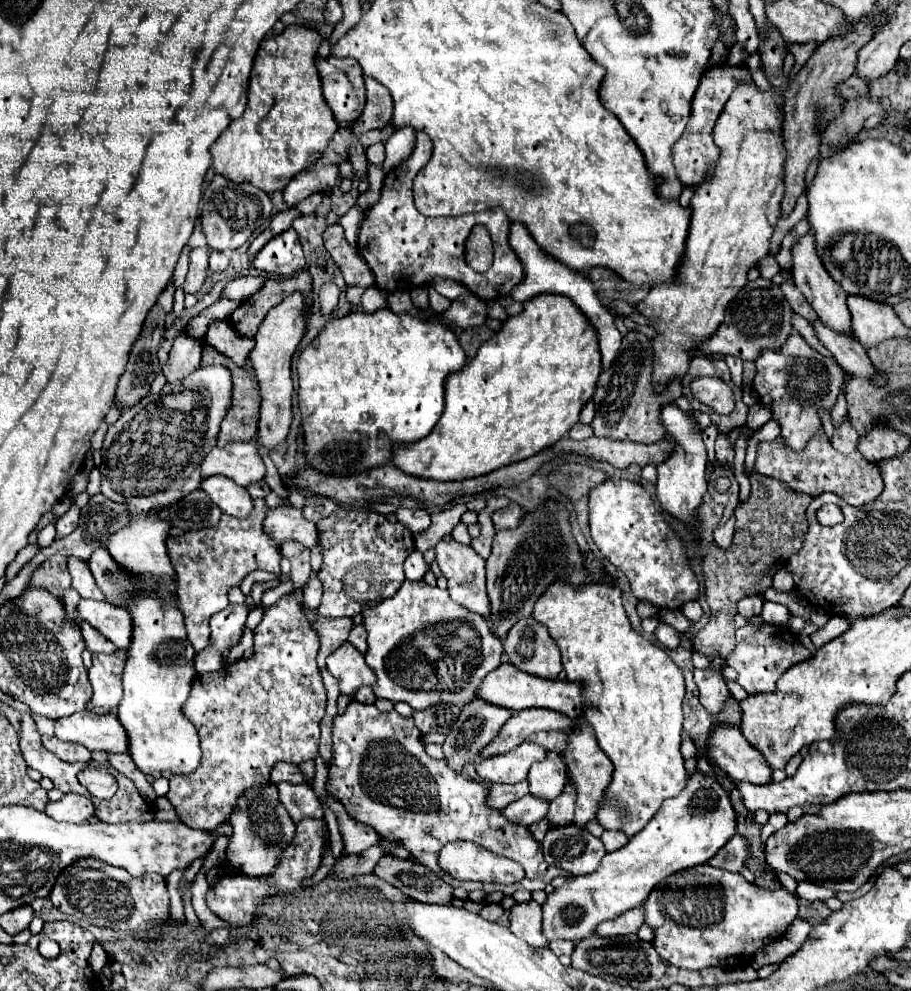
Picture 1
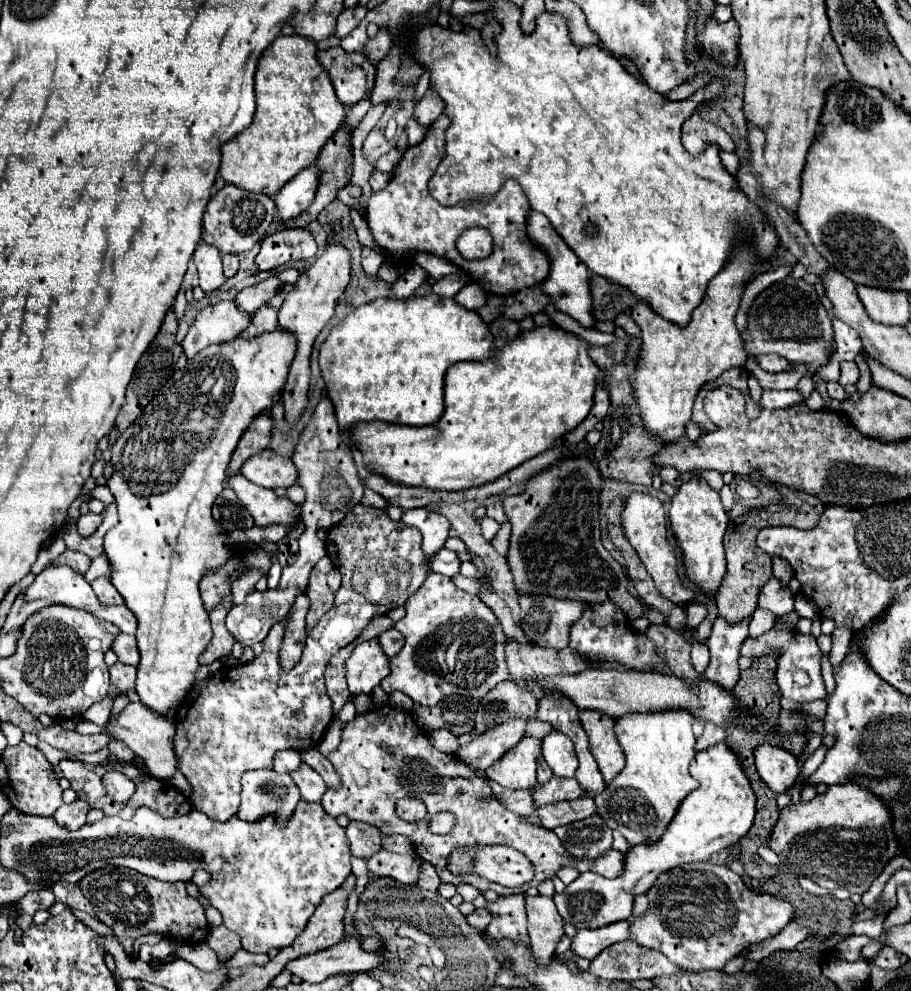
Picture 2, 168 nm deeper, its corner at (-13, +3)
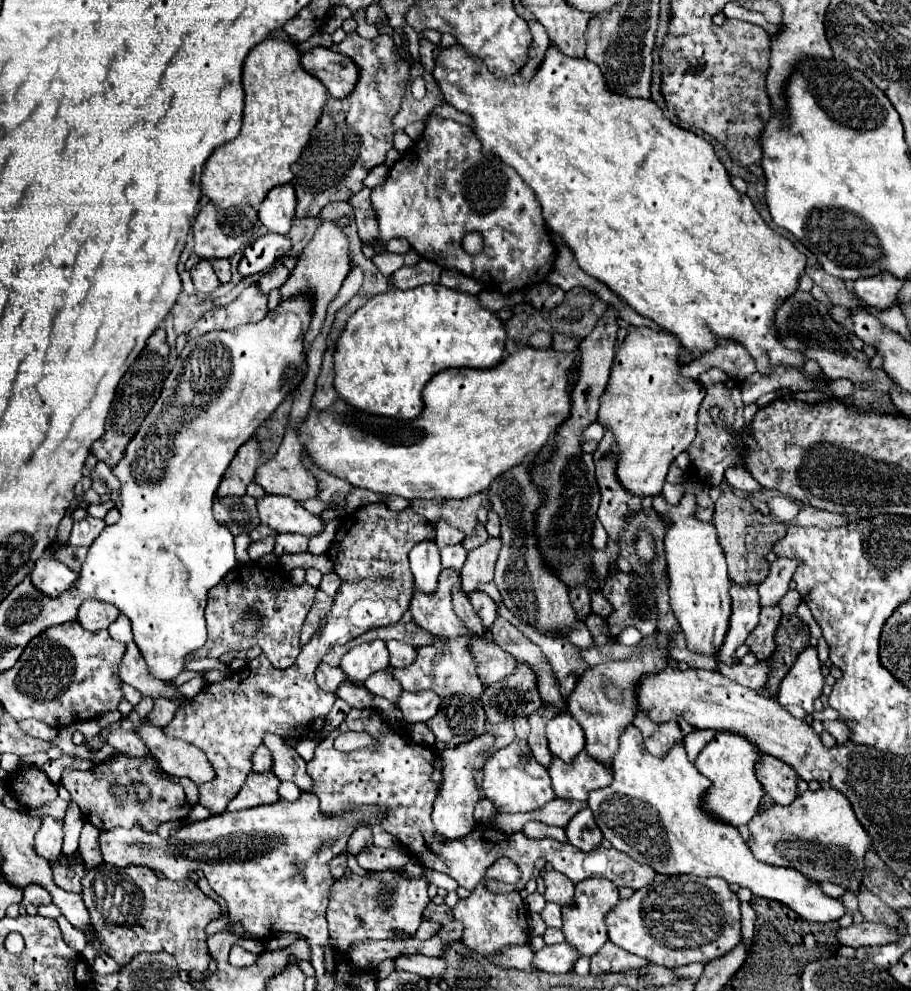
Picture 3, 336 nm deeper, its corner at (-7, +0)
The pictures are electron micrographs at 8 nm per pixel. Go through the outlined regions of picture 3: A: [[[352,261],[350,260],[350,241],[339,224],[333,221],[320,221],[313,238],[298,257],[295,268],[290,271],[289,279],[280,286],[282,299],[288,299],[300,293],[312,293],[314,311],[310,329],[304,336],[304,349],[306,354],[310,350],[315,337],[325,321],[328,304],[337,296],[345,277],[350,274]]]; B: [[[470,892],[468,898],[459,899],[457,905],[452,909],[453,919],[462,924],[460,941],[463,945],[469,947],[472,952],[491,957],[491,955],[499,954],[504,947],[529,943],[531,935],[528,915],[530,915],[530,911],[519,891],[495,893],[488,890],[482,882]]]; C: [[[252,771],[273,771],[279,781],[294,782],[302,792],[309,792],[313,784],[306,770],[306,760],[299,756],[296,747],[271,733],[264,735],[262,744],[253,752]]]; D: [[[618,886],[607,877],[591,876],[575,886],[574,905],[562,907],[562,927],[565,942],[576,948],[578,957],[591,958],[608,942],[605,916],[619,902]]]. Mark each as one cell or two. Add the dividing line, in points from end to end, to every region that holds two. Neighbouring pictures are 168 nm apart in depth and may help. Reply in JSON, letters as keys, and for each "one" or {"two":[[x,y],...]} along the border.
{"A":"one","B":"one","C":{"two":[[262,742],[272,757],[272,770]]},"D":"one"}

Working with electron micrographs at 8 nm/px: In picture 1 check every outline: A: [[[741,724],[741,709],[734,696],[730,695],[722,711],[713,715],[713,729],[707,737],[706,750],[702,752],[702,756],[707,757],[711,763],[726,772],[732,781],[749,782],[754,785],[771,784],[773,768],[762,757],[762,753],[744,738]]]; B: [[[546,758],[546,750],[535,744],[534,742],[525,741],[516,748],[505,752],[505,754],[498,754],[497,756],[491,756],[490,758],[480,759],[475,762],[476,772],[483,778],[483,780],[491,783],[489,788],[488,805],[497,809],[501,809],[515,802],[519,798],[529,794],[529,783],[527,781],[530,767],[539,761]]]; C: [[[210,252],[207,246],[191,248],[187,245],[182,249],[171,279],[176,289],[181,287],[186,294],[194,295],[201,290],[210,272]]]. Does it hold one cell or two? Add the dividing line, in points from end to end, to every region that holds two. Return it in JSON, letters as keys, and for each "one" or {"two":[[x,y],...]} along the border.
{"A":{"two":[[713,729],[719,725],[730,725],[740,729]]},"B":{"two":[[526,780],[523,779],[513,784],[491,783]]},"C":{"two":[[191,248],[188,252],[187,272],[181,287]]}}

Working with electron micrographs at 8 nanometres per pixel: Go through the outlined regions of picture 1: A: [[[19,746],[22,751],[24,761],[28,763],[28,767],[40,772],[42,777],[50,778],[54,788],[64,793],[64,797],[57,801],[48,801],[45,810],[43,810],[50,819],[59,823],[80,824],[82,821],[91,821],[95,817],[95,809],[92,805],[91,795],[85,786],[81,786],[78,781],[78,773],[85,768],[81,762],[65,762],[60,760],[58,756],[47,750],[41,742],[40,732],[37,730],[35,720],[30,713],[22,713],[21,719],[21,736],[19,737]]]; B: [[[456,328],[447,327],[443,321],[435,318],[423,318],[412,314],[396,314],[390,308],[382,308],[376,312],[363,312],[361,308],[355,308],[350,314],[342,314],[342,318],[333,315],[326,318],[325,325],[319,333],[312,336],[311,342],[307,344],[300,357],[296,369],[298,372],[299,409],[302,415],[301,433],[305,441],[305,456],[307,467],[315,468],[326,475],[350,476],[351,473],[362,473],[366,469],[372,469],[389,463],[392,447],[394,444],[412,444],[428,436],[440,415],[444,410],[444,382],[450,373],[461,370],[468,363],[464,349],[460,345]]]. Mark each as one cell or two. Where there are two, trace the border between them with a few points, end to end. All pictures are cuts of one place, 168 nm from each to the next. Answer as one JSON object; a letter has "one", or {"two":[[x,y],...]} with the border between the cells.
{"A":{"two":[[64,795],[68,792],[75,792],[90,797]]},"B":"one"}

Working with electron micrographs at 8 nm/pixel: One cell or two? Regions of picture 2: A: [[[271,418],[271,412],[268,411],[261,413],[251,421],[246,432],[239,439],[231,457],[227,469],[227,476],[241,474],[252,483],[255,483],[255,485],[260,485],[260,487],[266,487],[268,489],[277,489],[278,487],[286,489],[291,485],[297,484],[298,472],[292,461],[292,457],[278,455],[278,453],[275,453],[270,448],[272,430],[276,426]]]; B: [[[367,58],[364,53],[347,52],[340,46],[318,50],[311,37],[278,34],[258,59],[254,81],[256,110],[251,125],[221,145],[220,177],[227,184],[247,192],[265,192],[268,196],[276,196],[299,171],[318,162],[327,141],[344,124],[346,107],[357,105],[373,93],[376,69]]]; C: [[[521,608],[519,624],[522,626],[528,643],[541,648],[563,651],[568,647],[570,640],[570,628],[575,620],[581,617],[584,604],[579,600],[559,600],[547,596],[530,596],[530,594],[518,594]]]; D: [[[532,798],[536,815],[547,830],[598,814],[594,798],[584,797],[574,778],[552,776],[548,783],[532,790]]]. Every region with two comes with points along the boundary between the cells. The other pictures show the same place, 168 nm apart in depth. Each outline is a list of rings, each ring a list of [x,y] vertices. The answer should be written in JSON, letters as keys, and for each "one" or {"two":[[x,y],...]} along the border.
{"A":{"two":[[269,448],[266,447],[258,453],[249,456],[239,468],[240,473]]},"B":{"two":[[318,50],[316,58],[329,77],[336,98],[345,108]]},"C":"one","D":{"two":[[582,796],[551,802],[536,809]]}}

